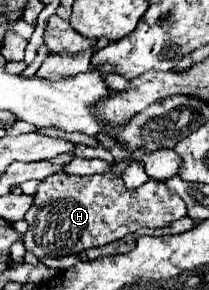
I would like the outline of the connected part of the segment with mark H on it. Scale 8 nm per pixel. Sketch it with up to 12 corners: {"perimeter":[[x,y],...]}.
{"perimeter":[[109,174],[45,178],[25,214],[37,258],[69,256],[185,202],[157,180]]}

